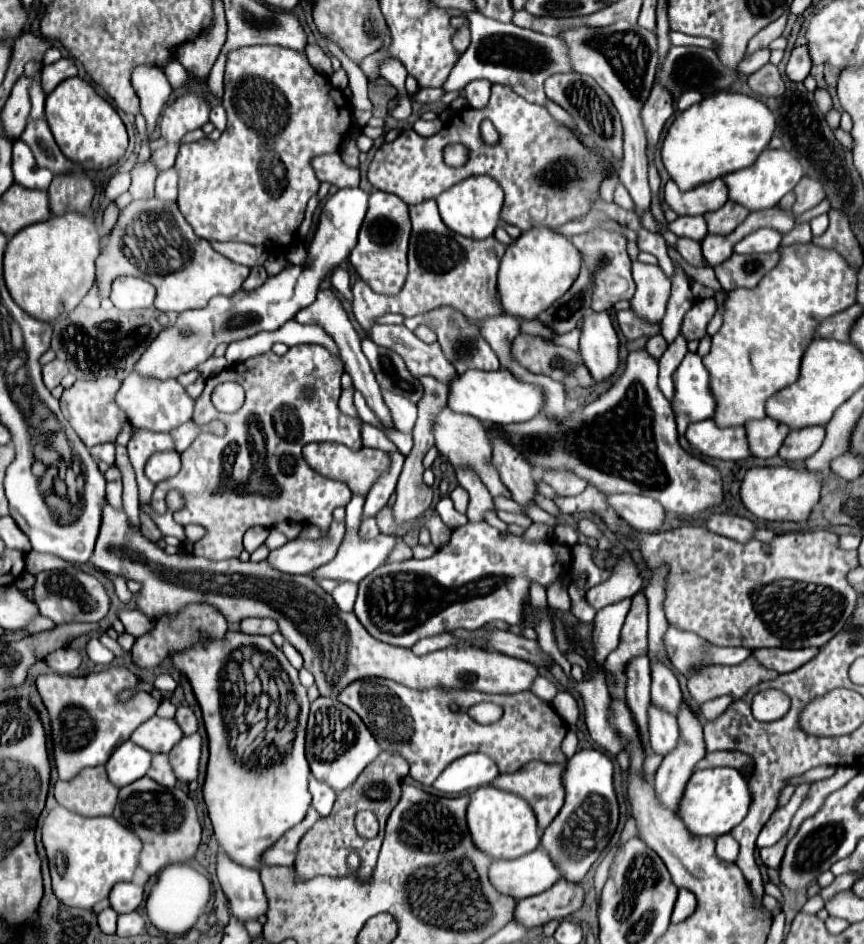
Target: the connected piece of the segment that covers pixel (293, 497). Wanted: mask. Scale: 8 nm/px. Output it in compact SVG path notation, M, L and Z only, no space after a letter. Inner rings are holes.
M289 320L281 330L259 332L257 336L249 336L245 340L229 344L225 358L233 366L207 378L205 390L195 400L193 410L193 422L197 426L203 426L215 418L223 418L227 434L219 438L209 432L201 432L183 452L181 472L159 482L151 498L153 510L165 514L167 492L181 492L185 504L181 510L173 512L175 522L183 526L201 524L205 528L205 536L195 542L195 556L203 556L209 560L239 558L239 554L243 552L241 540L247 528L273 528L283 520L311 522L325 528L327 532L333 510L347 504L351 494L347 492L347 484L317 474L313 468L307 466L301 454L303 446L309 442L339 442L345 446L363 448L363 422L359 418L343 414L337 406L343 374L343 362L337 356L337 346L331 342L329 336L325 336L325 332L321 332L321 328L317 328L315 324L301 326L295 320ZM309 340L317 344L301 344ZM275 342L283 342L293 348L289 348L283 356L267 352ZM229 380L235 380L245 388L245 404L235 414L217 412L211 404L213 388Z

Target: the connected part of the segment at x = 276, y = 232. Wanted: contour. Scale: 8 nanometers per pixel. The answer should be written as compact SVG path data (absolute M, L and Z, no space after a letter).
M243 46L237 50L231 50L227 56L227 66L225 66L225 94L223 94L223 108L227 112L227 130L221 134L221 138L217 142L209 142L207 148L187 148L187 144L183 144L179 148L177 154L177 170L179 170L179 198L177 204L185 216L185 220L193 226L195 234L199 238L205 240L235 240L235 242L245 242L245 244L253 244L253 246L265 246L269 252L277 252L277 250L287 250L293 242L293 234L297 232L303 216L305 216L305 206L307 200L319 190L319 180L315 178L315 172L309 164L309 160L313 156L319 154L329 154L329 152L337 152L343 134L349 130L351 126L351 102L347 100L345 94L341 94L337 88L331 86L331 82L319 74L307 60L305 54L301 52L293 52L289 48L281 48L281 46Z

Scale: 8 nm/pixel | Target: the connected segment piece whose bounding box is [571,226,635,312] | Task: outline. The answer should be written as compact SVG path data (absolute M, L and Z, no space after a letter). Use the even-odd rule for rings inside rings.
M591 228L585 234L573 236L573 244L585 252L587 262L595 274L595 290L593 290L593 304L591 308L595 312L609 310L619 300L631 300L635 294L635 282L631 278L631 260L627 254L627 238L621 232L609 230L609 228Z

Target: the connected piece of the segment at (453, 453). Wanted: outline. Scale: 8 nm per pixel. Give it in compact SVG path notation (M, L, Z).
M445 408L445 412L441 412L441 416L437 416L433 434L435 434L435 446L439 448L441 454L445 454L449 458L449 462L455 468L471 468L481 478L481 482L487 486L487 490L491 492L493 498L495 496L511 498L509 490L499 480L499 474L493 470L495 466L491 464L491 440L485 434L485 424L481 424L479 420L473 420L471 416L457 416L455 412L449 412L449 408Z

